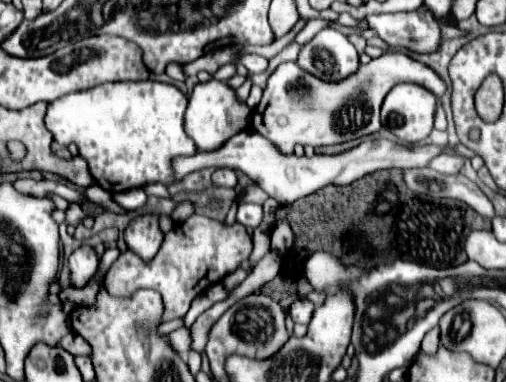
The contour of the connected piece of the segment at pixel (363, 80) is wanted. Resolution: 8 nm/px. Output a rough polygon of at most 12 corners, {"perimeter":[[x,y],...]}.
{"perimeter":[[404,52],[338,82],[284,62],[250,126],[280,152],[382,128],[400,82],[438,98],[446,82]]}

